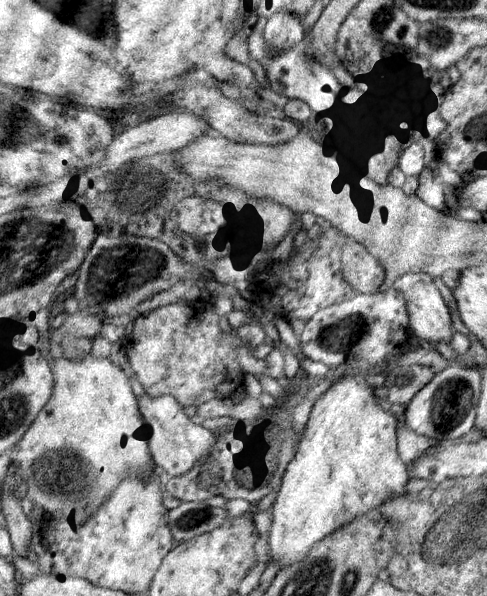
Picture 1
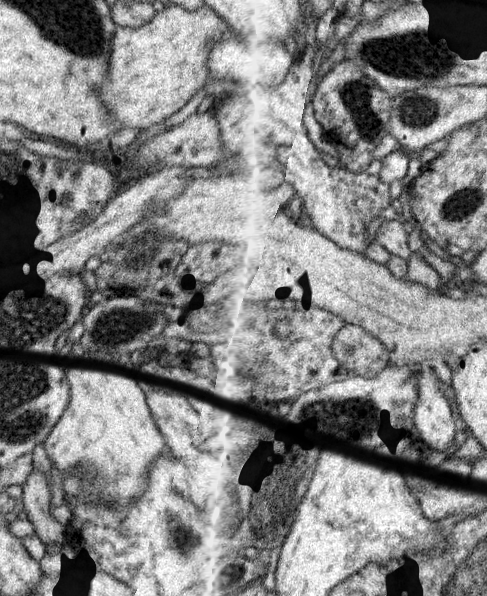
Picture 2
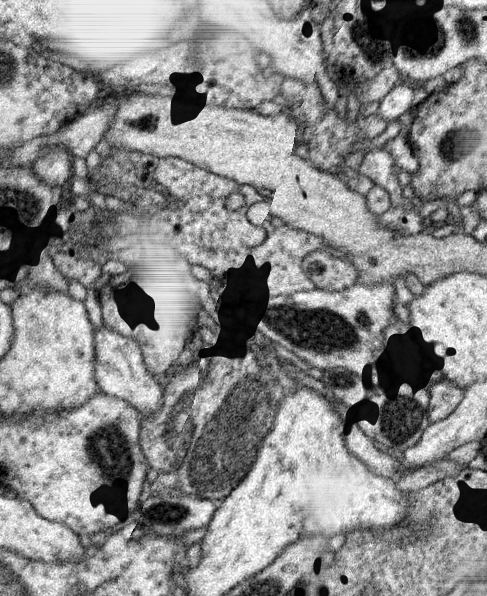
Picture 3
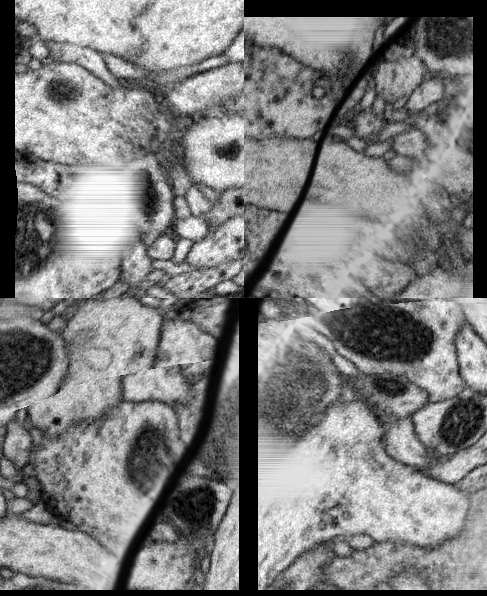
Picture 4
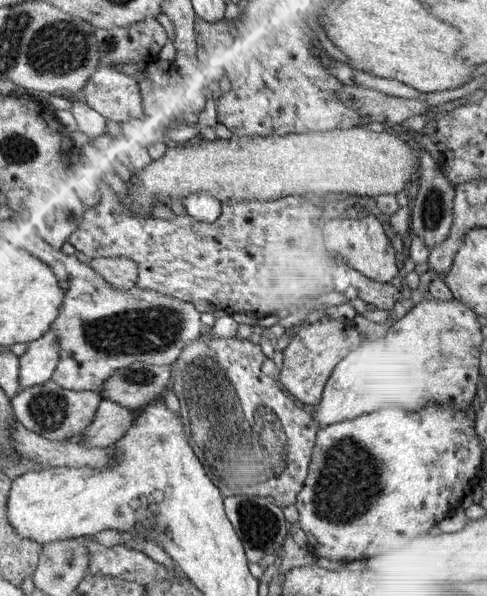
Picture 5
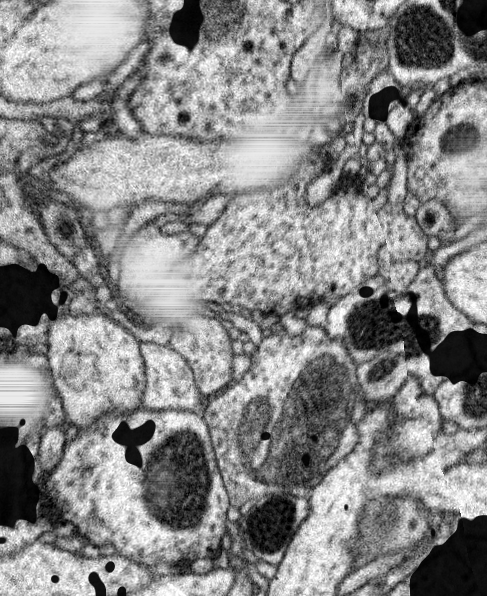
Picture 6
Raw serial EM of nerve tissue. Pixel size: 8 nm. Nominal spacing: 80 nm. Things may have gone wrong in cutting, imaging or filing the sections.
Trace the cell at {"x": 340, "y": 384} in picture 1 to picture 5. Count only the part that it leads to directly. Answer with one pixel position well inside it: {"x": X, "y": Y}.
{"x": 154, "y": 468}

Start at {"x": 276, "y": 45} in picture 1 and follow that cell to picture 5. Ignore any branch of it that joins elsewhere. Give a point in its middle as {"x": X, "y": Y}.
{"x": 209, "y": 5}

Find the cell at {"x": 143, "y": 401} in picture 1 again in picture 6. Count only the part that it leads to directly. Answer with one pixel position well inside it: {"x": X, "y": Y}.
{"x": 170, "y": 384}

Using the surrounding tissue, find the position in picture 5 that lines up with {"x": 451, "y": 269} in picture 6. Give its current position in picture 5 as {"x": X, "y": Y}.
{"x": 57, "y": 274}

